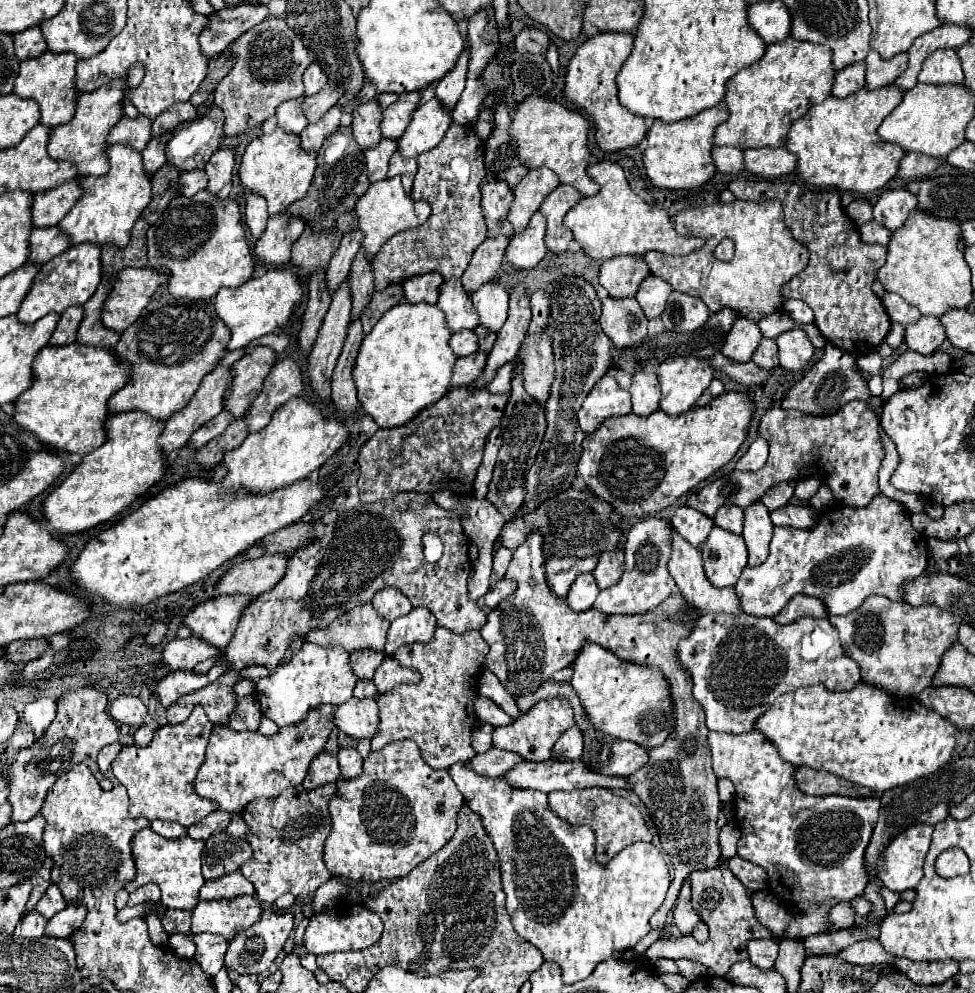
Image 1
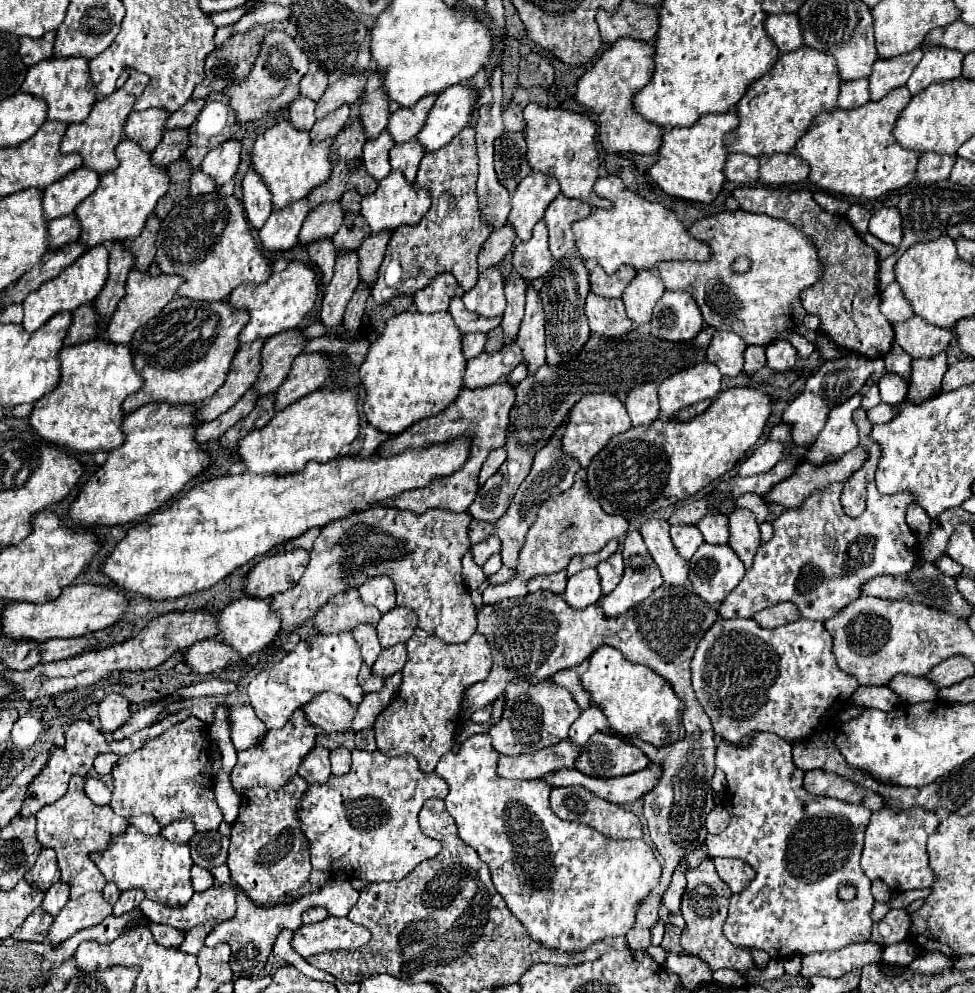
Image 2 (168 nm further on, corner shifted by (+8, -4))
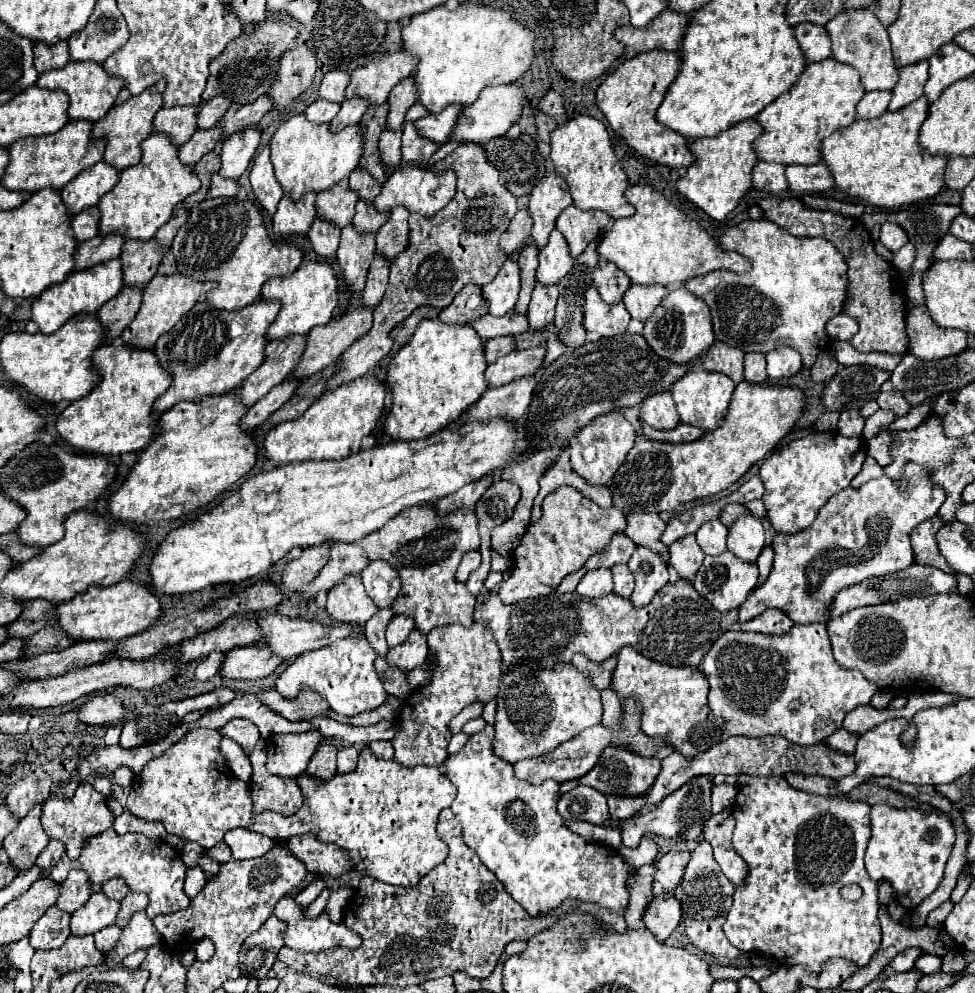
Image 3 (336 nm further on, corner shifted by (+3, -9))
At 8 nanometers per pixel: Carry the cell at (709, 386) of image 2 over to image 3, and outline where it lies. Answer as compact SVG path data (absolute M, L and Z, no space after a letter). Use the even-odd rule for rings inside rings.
M688 371L680 381L672 387L672 397L676 401L680 419L684 423L690 423L694 427L700 427L704 431L718 429L718 423L726 417L732 393L734 393L734 381L722 373L708 373L708 371Z

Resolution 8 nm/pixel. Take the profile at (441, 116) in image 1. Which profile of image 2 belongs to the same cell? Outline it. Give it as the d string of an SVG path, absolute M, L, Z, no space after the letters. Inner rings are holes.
M471 84L449 86L449 90L443 90L437 96L433 110L429 110L429 118L425 120L425 126L415 136L415 140L421 142L425 152L433 152L449 144L451 138L469 124L475 98L477 88Z

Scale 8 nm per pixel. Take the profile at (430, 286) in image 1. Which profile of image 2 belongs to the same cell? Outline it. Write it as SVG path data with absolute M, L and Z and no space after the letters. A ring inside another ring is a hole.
M441 272L433 278L433 282L429 286L425 286L425 290L421 290L413 296L413 302L415 302L415 308L425 314L445 312L449 306L449 298L463 296L463 292L465 290L461 290L457 280L449 272Z

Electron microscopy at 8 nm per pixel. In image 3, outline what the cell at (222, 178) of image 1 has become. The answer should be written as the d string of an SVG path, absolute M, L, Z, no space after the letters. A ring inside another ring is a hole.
M248 127L246 131L238 131L238 135L230 135L230 139L226 139L222 143L220 175L238 179L250 167L250 161L256 153L258 145L260 145L258 127Z

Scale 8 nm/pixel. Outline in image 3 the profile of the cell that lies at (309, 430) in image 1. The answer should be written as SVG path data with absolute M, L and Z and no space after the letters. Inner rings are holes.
M372 375L358 377L356 381L342 383L332 391L326 391L314 401L298 419L278 423L264 441L266 457L276 465L308 459L344 459L360 449L366 435L374 431L384 411L386 385Z

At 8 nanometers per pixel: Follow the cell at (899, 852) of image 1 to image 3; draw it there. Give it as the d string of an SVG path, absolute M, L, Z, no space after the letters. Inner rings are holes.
M872 805L870 811L870 827L872 837L866 849L866 871L874 881L886 879L896 893L896 901L908 911L916 909L926 897L930 897L942 881L946 859L954 847L954 827L952 823L936 813L924 813L920 809L896 809L890 805Z

